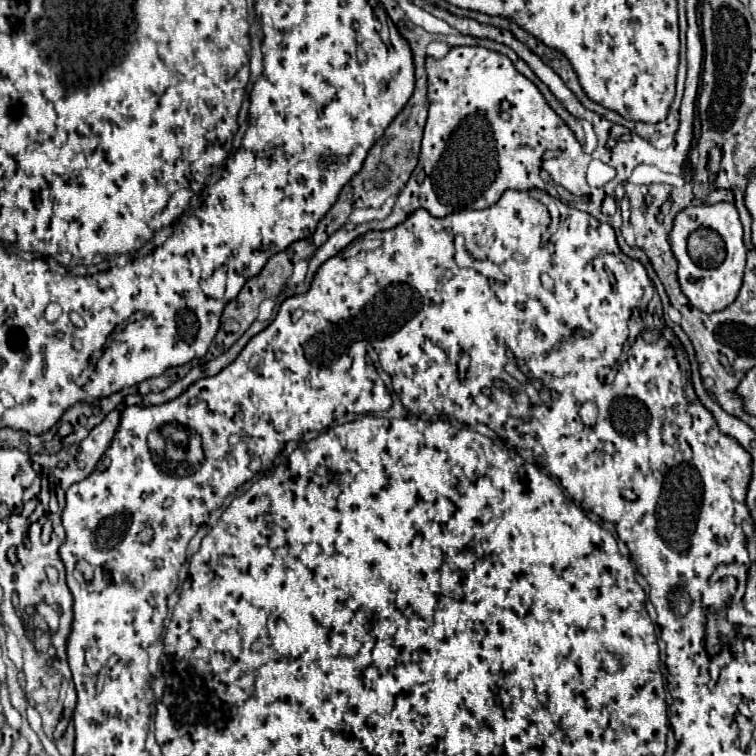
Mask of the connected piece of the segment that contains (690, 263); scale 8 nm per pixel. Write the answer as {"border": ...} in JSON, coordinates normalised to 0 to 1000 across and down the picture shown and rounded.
{"border":[[[968,269],[907,274],[899,279],[886,306],[886,324],[897,343],[899,380],[921,409],[944,414],[974,398],[987,353],[987,327],[981,321],[981,295]]]}

